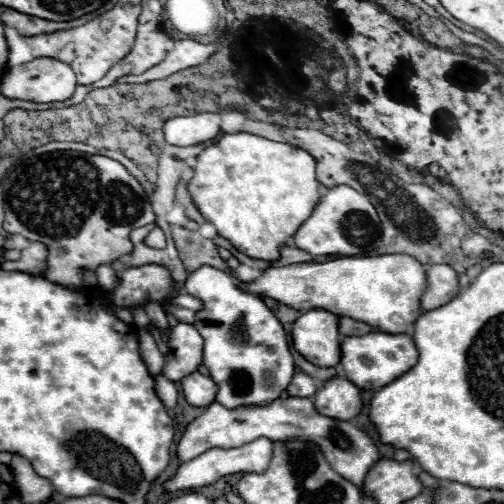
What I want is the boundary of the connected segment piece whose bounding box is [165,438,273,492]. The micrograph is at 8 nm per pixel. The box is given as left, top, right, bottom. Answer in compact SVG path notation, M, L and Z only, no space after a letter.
M257 438L257 440L253 440L253 442L249 442L249 444L241 446L241 448L229 448L229 450L211 448L205 454L189 460L185 464L181 464L179 470L177 470L177 474L169 482L165 482L165 490L169 490L169 492L195 490L195 488L213 484L219 478L229 476L229 474L245 474L245 472L261 474L261 472L267 470L269 462L271 462L271 456L273 456L273 442L269 438Z

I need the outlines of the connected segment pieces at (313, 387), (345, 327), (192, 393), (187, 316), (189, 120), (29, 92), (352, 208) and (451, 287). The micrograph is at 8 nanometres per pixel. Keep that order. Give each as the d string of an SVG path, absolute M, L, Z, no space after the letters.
M297 372L291 380L291 384L287 386L287 394L289 396L301 396L301 398L311 398L317 392L317 382L307 376L305 372Z
M339 318L339 334L341 336L361 336L365 332L373 330L371 326L367 326L365 322L357 322L353 318Z
M193 372L181 380L183 396L193 406L209 406L217 396L217 384L211 376L203 376L201 372Z
M189 294L173 296L173 298L169 298L169 302L165 306L165 310L169 314L173 314L179 322L187 322L187 324L193 322L193 316L195 316L195 312L199 308L201 308L201 302L197 298L193 298L193 296L189 296Z
M213 112L193 114L193 116L179 116L165 122L163 134L165 142L177 146L193 146L207 140L213 140L219 134L221 116Z
M35 58L27 64L13 66L3 82L1 82L1 92L7 98L19 98L19 100L31 100L31 102L57 102L57 100L67 100L75 92L75 72L71 70L69 64L55 60L55 58Z
M333 186L317 202L313 214L293 234L293 244L313 256L359 256L377 248L381 238L381 222L369 198L351 186Z
M433 264L427 266L427 292L423 294L421 308L433 310L441 304L447 304L459 294L459 276L457 272L447 264Z

